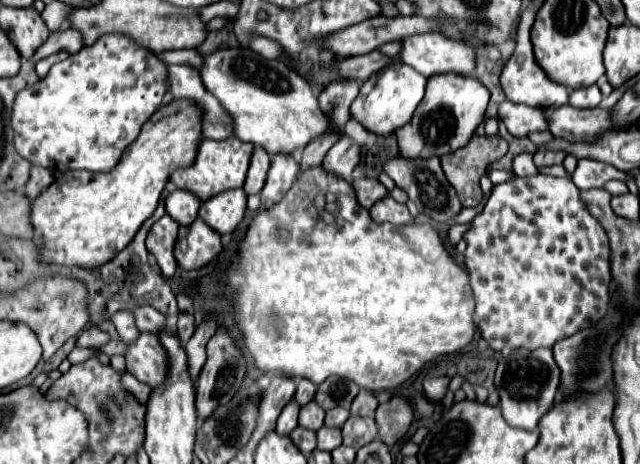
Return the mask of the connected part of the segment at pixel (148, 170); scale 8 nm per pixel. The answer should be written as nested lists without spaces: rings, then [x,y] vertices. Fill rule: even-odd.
[[[172,100],[142,126],[140,136],[126,148],[114,170],[106,174],[86,170],[60,174],[32,202],[32,224],[44,238],[42,260],[82,268],[96,268],[112,260],[128,246],[144,220],[154,214],[170,174],[194,162],[200,140],[198,106],[190,104],[190,100]]]

